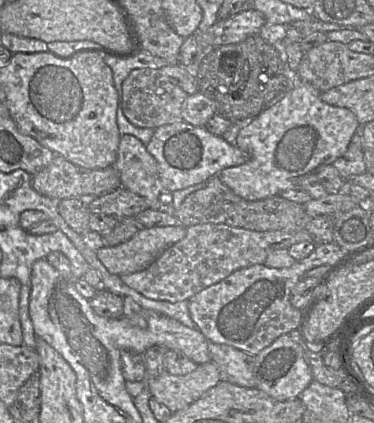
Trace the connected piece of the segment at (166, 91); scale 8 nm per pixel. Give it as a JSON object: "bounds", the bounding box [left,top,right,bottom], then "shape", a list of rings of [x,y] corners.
{"bounds":[122,65,198,129],"shape":[[[169,65],[158,69],[140,68],[132,70],[122,83],[122,110],[130,123],[137,127],[156,129],[162,125],[168,125],[183,121],[182,105],[190,96],[198,92],[195,78],[192,72],[183,66]]]}

